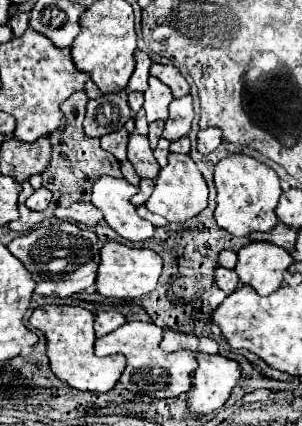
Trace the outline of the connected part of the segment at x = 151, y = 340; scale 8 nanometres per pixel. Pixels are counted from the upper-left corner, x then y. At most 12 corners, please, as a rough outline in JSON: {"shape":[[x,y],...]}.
{"shape":[[126,322],[96,340],[124,354],[120,386],[152,398],[190,390],[192,350],[160,350],[154,322]]}

